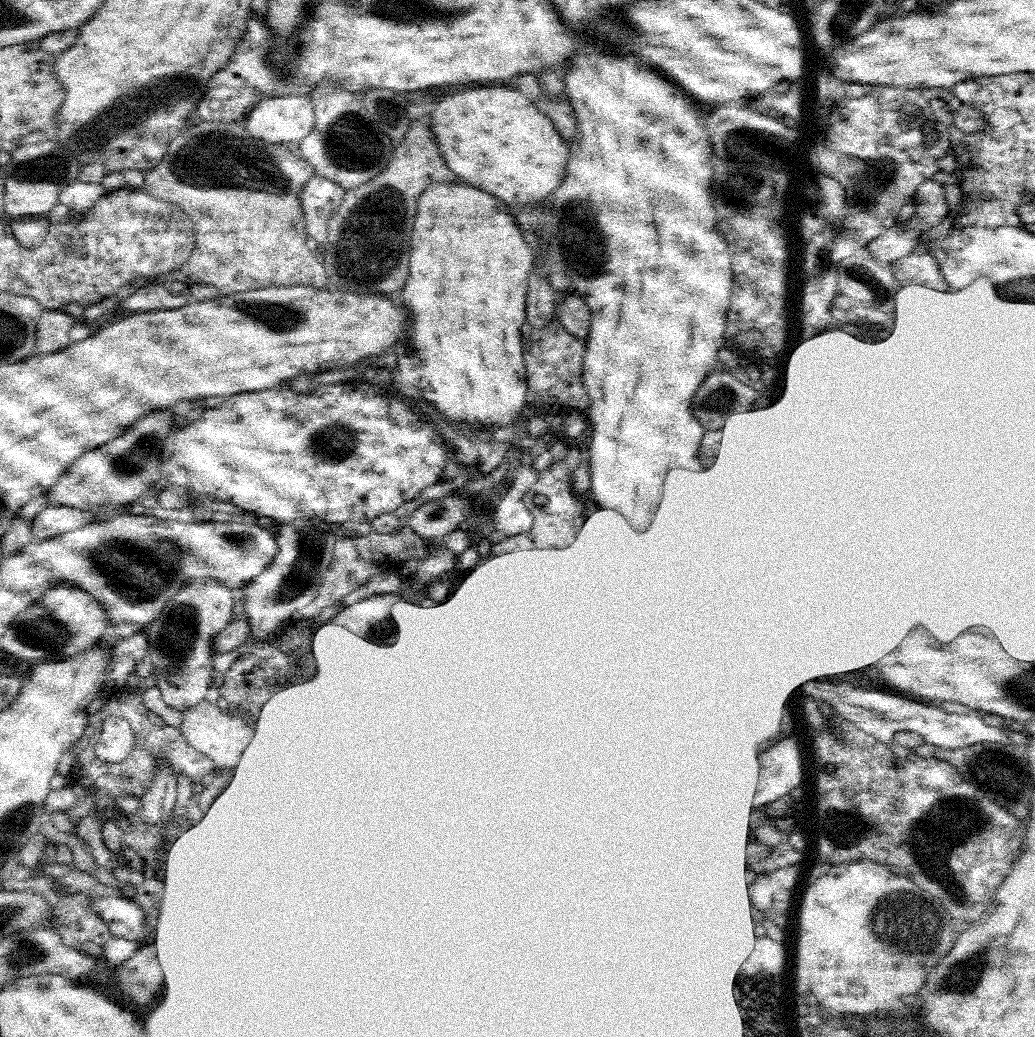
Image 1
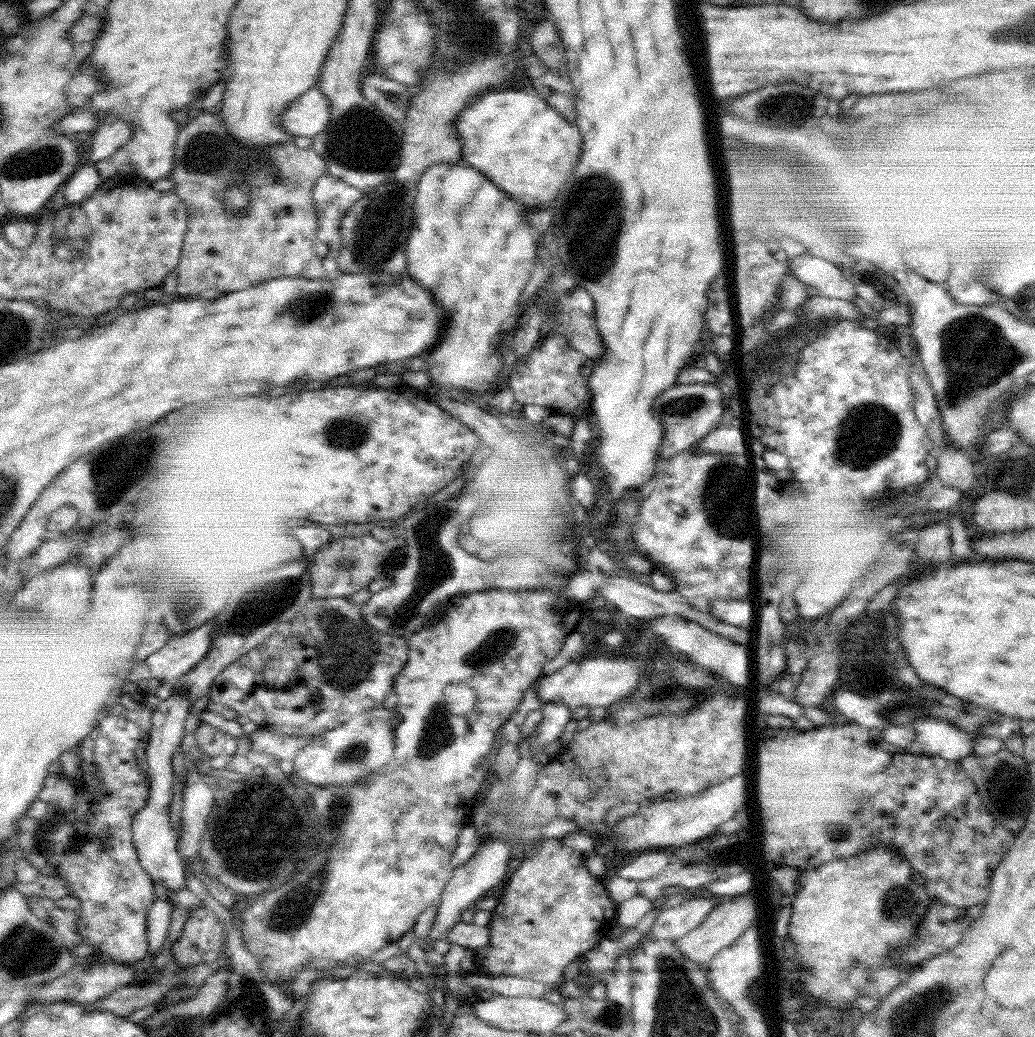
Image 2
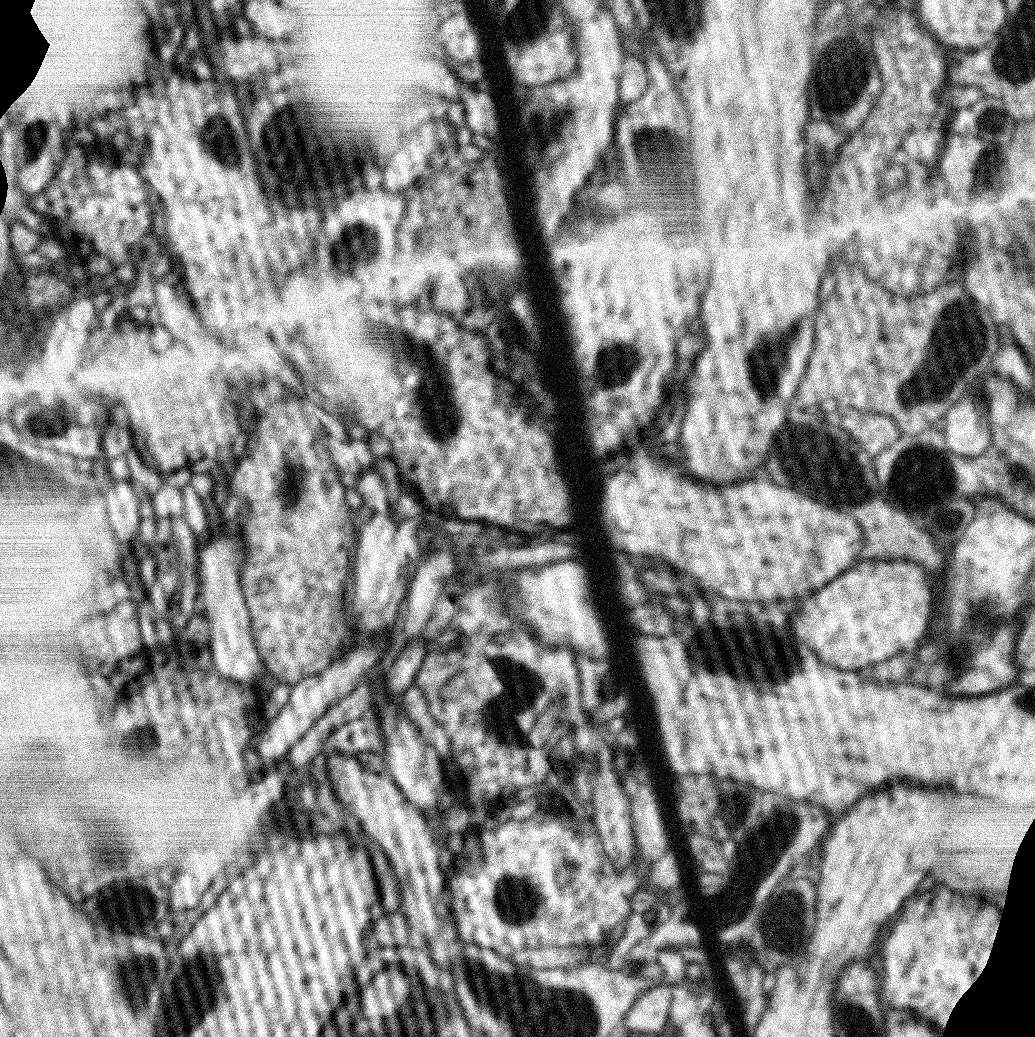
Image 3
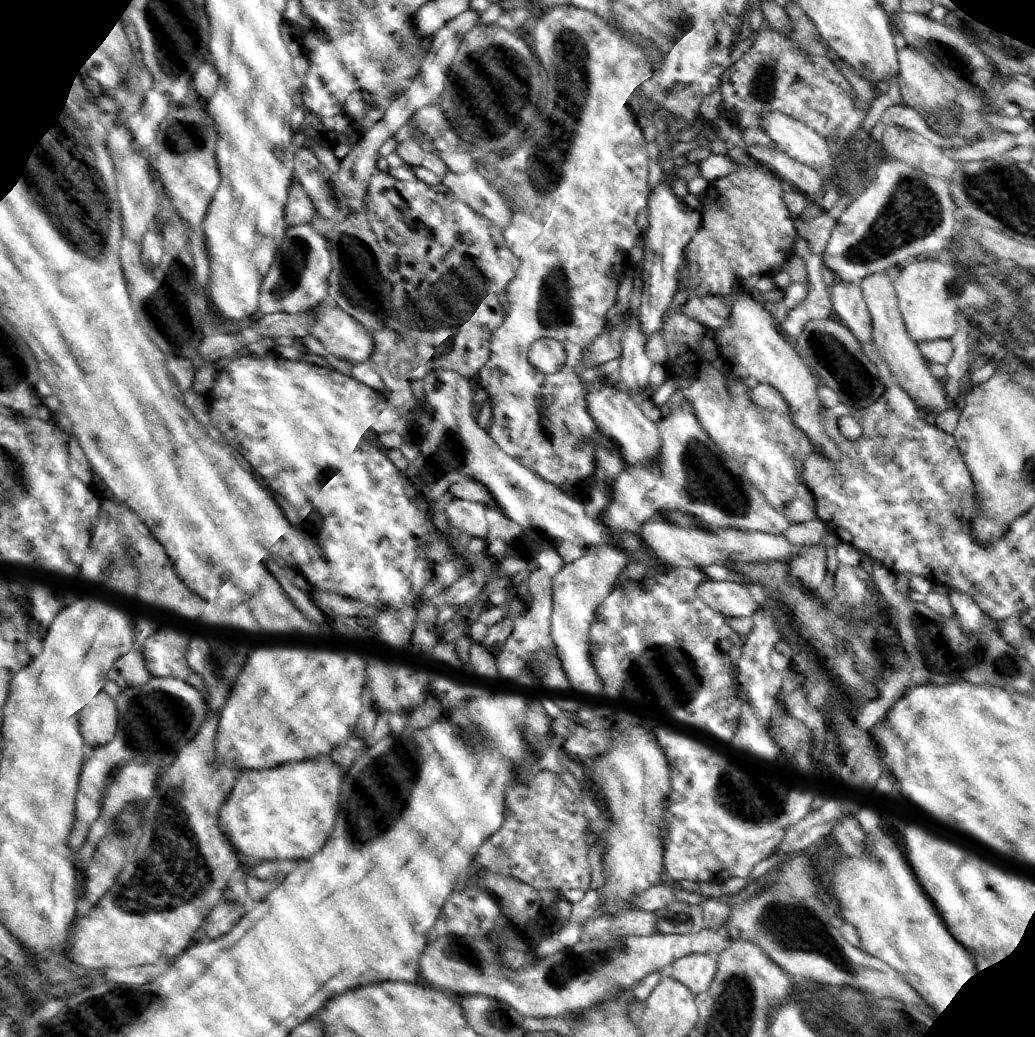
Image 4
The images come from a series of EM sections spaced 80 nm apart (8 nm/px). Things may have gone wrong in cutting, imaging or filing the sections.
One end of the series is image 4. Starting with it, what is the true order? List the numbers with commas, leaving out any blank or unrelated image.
4, 2, 3, 1

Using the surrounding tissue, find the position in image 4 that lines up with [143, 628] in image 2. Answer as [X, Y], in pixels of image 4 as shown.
[283, 199]

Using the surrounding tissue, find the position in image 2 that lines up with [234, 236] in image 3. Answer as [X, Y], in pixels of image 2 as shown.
[374, 867]

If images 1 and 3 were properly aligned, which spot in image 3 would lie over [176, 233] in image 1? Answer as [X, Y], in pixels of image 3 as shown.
[897, 280]

